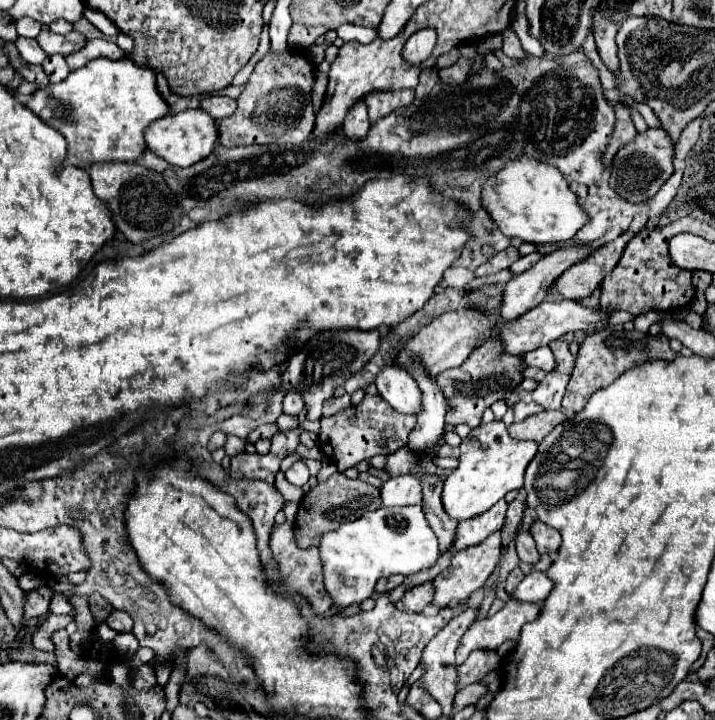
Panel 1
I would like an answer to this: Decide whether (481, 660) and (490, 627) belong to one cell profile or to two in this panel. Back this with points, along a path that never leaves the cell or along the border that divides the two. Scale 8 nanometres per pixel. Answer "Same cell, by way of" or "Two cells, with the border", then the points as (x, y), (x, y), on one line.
Two cells, with the border (458, 665), (463, 664), (463, 662), (465, 662), (465, 660), (467, 660), (467, 658), (472, 653), (474, 653), (475, 650), (497, 651)

